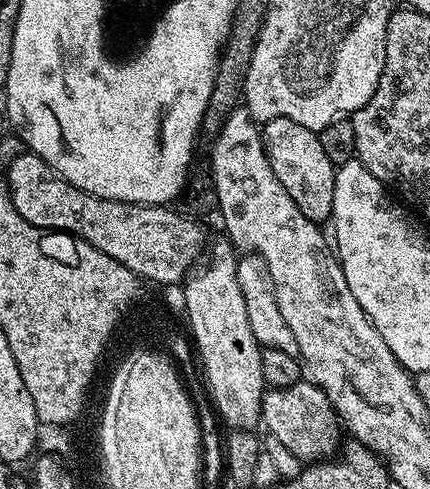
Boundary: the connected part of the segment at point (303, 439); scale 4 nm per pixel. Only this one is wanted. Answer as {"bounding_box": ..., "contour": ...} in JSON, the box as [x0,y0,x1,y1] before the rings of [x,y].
{"bounding_box":[260,381,341,461],"contour":[[[311,381],[265,390],[260,418],[263,426],[268,426],[267,434],[282,441],[282,445],[286,445],[286,449],[301,461],[324,461],[341,450],[341,420],[327,400],[326,393]]]}

